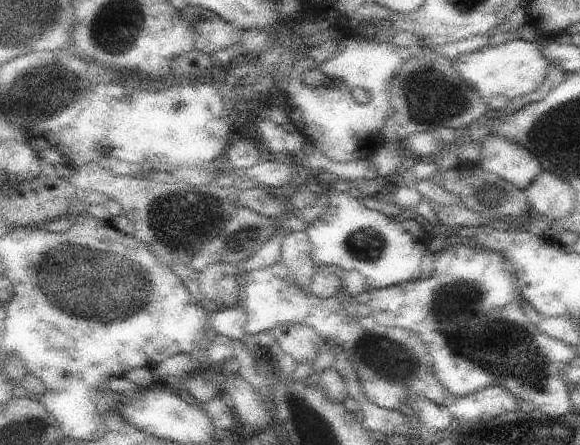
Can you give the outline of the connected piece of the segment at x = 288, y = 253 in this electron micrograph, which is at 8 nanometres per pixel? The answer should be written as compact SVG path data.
M292 231L282 245L283 259L287 271L291 274L296 284L308 292L314 274L319 269L313 259L313 244L308 233Z

